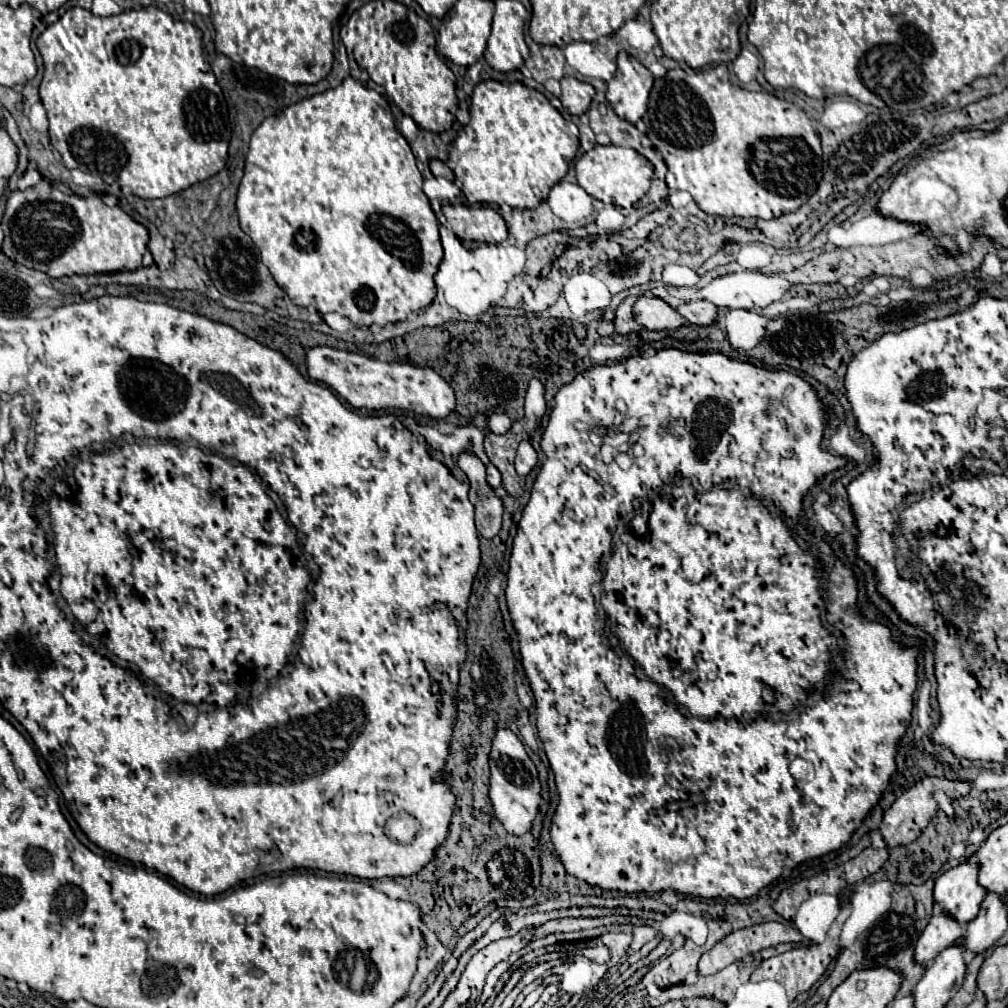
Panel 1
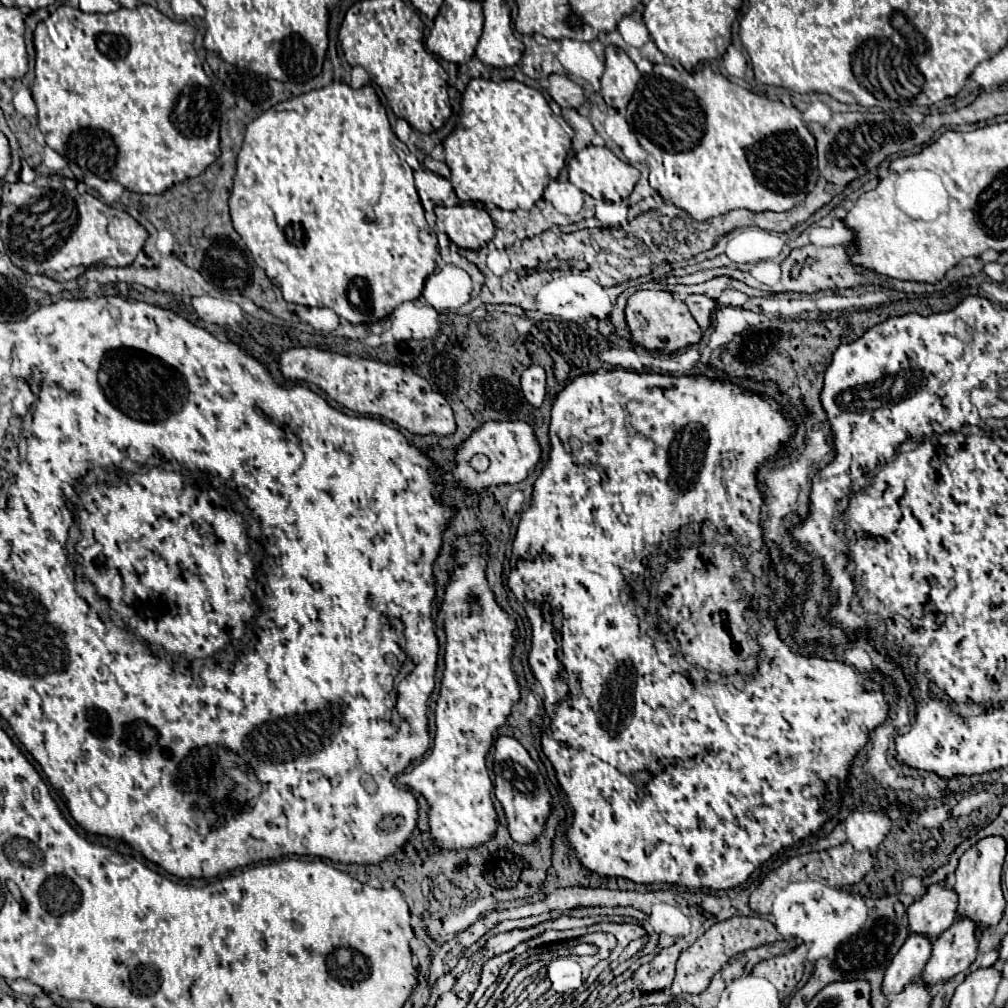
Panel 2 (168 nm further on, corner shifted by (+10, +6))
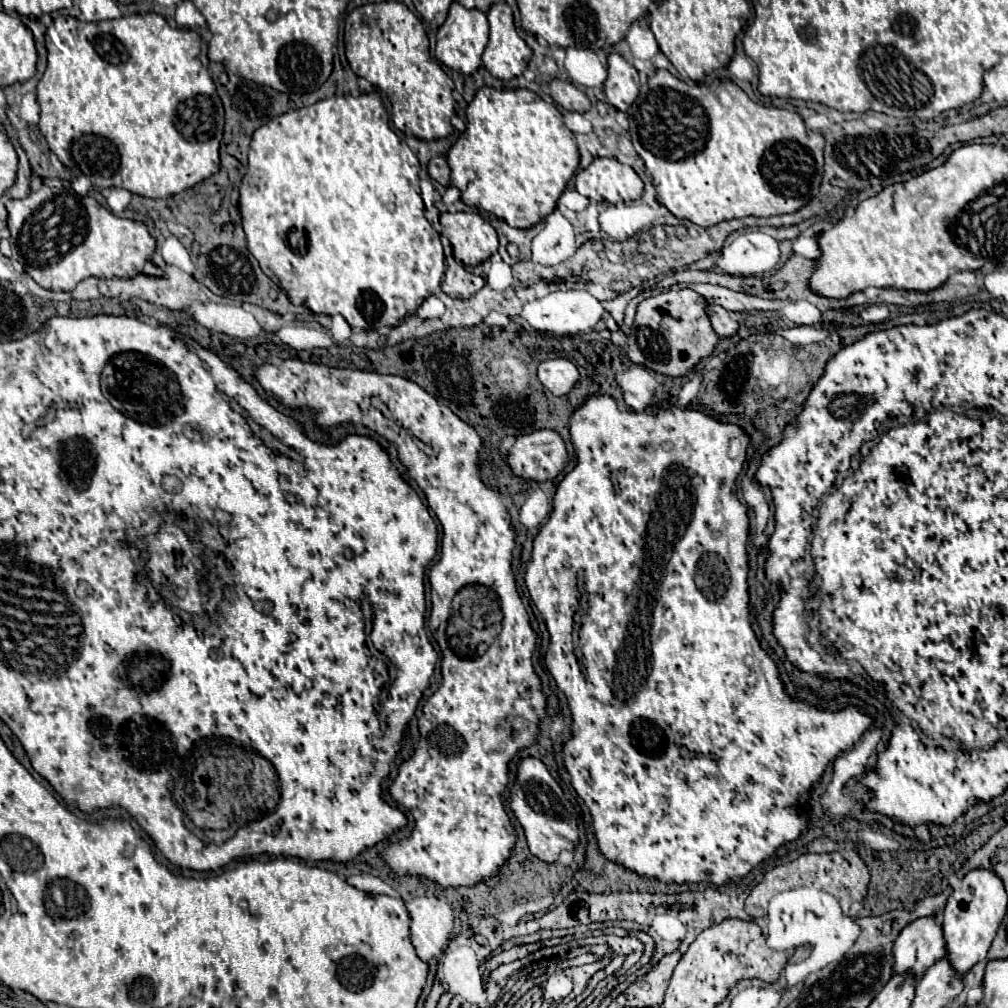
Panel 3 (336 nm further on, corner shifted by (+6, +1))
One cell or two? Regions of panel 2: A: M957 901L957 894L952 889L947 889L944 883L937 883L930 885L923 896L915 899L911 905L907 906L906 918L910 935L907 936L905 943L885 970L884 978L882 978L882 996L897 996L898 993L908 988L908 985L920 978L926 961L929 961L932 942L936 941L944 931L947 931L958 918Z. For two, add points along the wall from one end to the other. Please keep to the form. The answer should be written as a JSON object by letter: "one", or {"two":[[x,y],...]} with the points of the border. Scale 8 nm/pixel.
{"A":{"two":[[910,933],[915,932],[932,941]]}}

